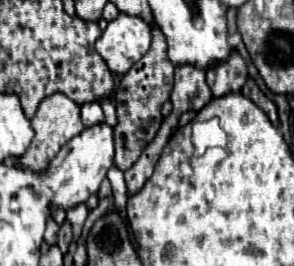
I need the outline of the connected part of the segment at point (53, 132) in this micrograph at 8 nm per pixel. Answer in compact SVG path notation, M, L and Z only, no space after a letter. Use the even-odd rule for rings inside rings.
M54 94L48 96L46 100L42 100L42 104L38 106L36 116L32 118L32 128L36 132L30 148L20 156L20 164L32 172L46 172L48 164L52 162L52 158L58 154L58 150L78 132L82 132L84 122L80 118L80 106L74 104L68 96L62 94Z

